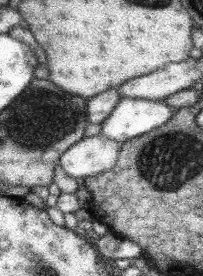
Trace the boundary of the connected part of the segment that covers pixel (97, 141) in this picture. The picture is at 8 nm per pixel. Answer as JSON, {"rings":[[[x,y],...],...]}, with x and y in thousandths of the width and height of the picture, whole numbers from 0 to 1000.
{"rings":[[[502,482],[414,496],[305,554],[291,591],[335,638],[379,652],[468,641],[571,601],[596,525]]]}

